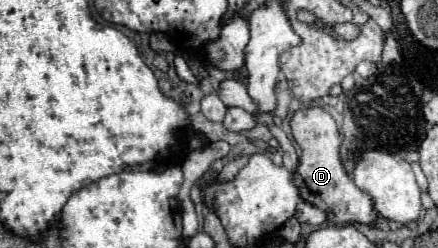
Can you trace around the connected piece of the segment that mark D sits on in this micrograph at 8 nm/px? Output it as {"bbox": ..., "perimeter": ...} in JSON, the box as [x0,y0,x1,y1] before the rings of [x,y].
{"bbox":[291,106,377,224],"perimeter":[[[321,106],[297,110],[291,118],[291,132],[295,142],[303,148],[303,154],[299,156],[299,166],[293,174],[295,186],[299,188],[301,198],[313,206],[327,210],[329,220],[333,224],[349,224],[349,222],[371,224],[377,218],[377,212],[373,208],[371,196],[361,192],[353,184],[353,178],[347,176],[347,172],[343,170],[343,164],[339,158],[341,136],[337,132],[337,124],[331,118],[331,114]]]}

